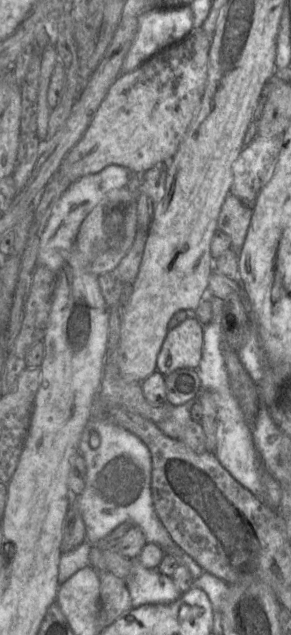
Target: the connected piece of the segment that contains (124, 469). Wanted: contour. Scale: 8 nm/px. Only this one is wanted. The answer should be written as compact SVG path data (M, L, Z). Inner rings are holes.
M91 418L83 430L78 451L86 462L86 484L81 494L73 496L72 506L76 506L82 515L86 540L75 549L62 553L58 570L59 586L78 570L90 565L89 552L92 544L97 544L126 521L141 529L147 544L155 543L166 554L174 556L185 553L173 541L154 509L151 494L151 453L139 437L109 421Z

